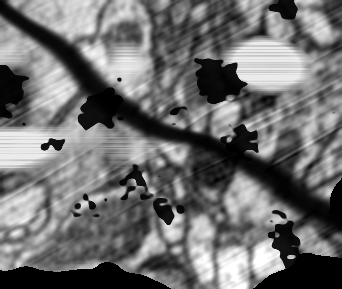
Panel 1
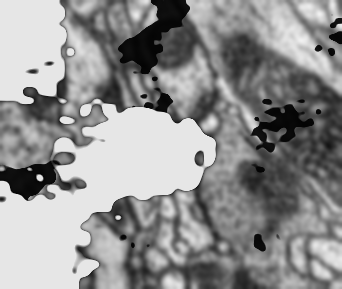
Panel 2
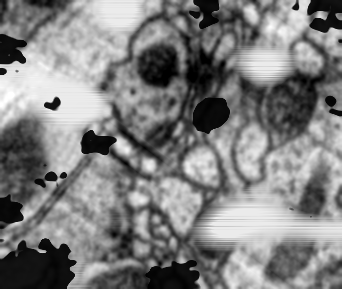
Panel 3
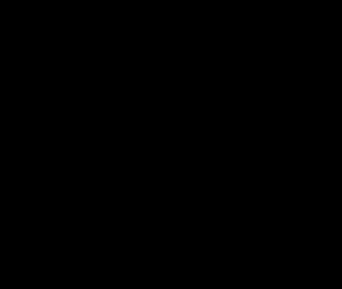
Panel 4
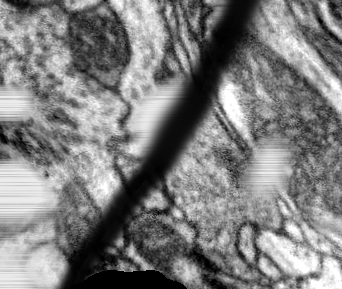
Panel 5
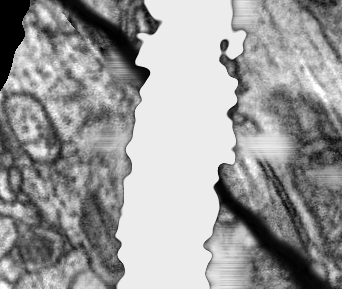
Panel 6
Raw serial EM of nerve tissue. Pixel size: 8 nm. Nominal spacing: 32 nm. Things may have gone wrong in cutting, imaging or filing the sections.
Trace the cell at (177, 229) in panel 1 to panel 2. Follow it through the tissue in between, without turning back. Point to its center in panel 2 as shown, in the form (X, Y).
(175, 280)

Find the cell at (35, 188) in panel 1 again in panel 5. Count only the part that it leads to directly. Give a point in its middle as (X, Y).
(296, 261)

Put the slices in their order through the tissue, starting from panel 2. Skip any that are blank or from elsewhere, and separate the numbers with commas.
2, 5, 6, 3, 1

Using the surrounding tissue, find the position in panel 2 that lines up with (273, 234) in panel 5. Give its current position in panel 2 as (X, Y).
(318, 238)

